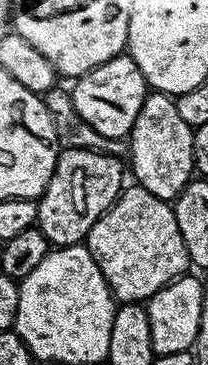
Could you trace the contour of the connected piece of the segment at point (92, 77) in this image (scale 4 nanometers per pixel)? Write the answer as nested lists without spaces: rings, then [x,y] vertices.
[[[127,54],[110,58],[110,62],[102,62],[102,66],[90,70],[73,84],[76,85],[71,85],[70,91],[74,110],[78,110],[78,114],[82,114],[82,118],[86,118],[98,134],[111,140],[119,140],[131,133],[138,110],[142,110],[142,102],[150,91],[142,70],[138,70],[132,57]]]

